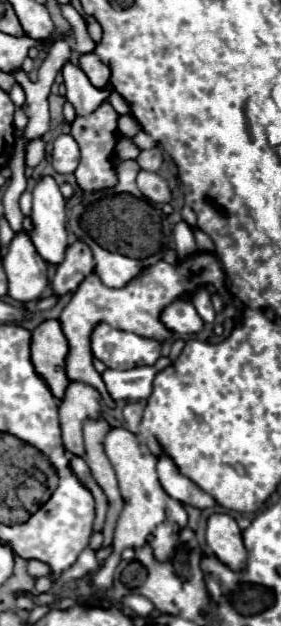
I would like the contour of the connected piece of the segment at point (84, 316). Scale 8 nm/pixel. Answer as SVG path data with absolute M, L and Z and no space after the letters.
M195 253L175 265L159 261L159 263L151 265L147 271L143 269L133 281L129 281L125 287L119 287L119 289L111 289L111 287L103 285L95 273L87 275L83 279L83 283L79 285L79 289L73 293L67 307L63 309L63 333L69 341L67 377L71 381L83 381L83 383L93 385L95 389L99 389L103 393L103 401L109 407L115 407L115 401L107 393L101 375L93 367L91 333L95 331L95 327L99 323L107 323L115 329L137 333L141 337L163 343L165 339L173 337L173 333L171 333L171 329L167 329L167 325L163 325L163 321L159 321L159 313L163 313L163 309L167 305L171 305L171 301L179 301L179 297L191 299L191 293L195 293L203 285L213 285L225 303L229 303L233 299L233 295L229 293L227 283L225 283L225 273L221 271L221 265L213 253Z

